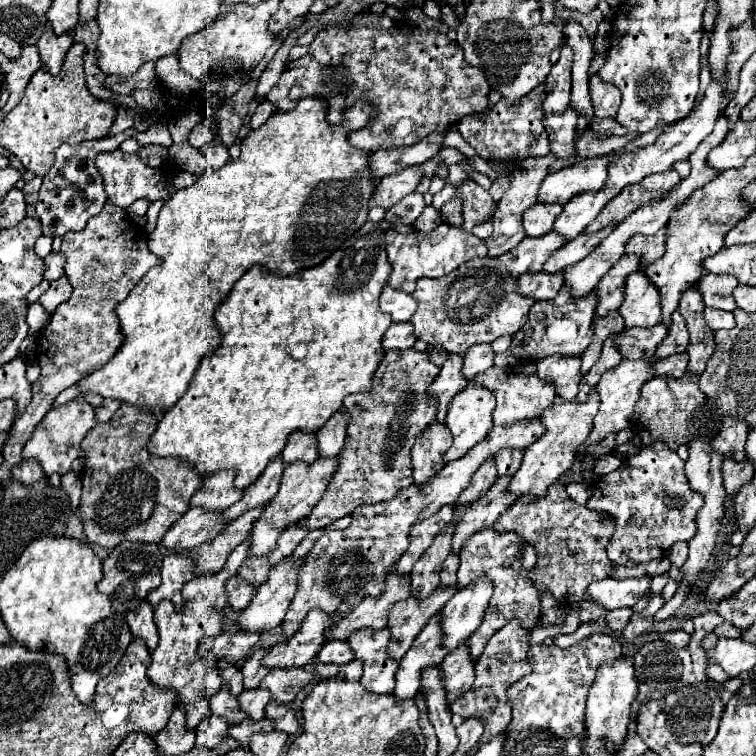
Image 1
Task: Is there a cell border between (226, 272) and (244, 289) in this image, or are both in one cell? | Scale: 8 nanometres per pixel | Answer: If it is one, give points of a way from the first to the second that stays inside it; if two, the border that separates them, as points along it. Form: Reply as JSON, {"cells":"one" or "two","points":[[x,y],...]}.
{"cells":"two","points":[[215,316],[215,308],[218,308],[218,305],[224,302],[224,299],[230,294],[232,287],[254,265],[265,267],[270,273],[282,277]]}

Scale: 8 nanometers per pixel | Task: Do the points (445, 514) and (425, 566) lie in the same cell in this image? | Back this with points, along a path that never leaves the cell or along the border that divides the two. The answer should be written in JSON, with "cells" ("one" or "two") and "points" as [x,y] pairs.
{"cells":"two","points":[[409,576],[416,561],[420,559],[424,551],[428,550],[432,541],[443,531],[445,526],[448,526],[448,523],[456,519]]}

